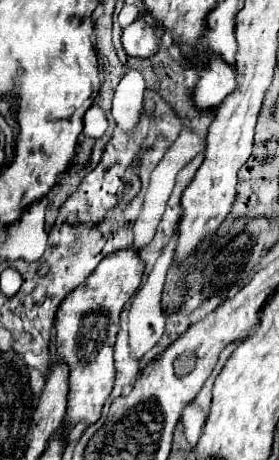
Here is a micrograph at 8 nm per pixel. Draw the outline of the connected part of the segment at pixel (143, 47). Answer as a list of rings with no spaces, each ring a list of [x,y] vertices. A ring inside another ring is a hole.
[[[144,19],[134,21],[122,31],[122,47],[130,57],[140,57],[140,59],[152,57],[158,49],[156,29],[148,25]]]

